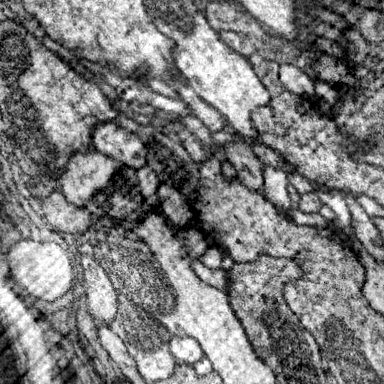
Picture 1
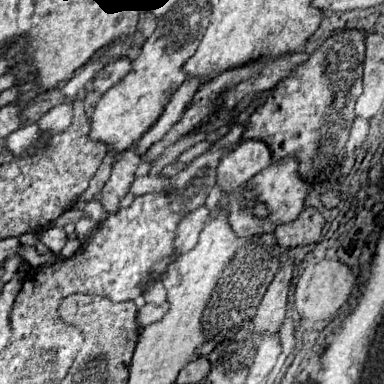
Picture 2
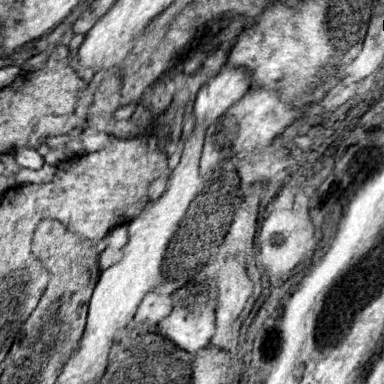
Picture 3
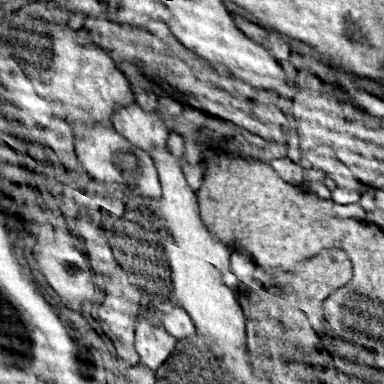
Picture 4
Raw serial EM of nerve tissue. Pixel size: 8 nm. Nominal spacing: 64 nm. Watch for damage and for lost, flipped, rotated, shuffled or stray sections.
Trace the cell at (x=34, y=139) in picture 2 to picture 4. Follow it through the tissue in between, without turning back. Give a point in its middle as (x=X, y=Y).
(x=372, y=106)

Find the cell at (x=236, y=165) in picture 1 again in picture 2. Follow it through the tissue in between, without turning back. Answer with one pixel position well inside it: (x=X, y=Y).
(x=124, y=175)

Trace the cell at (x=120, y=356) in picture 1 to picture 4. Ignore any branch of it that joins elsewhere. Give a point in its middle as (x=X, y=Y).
(x=117, y=312)

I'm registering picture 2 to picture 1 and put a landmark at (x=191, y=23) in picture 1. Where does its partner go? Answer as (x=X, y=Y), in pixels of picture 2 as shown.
(x=159, y=55)

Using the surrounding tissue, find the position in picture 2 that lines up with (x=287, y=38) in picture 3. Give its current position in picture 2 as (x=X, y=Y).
(x=294, y=94)

